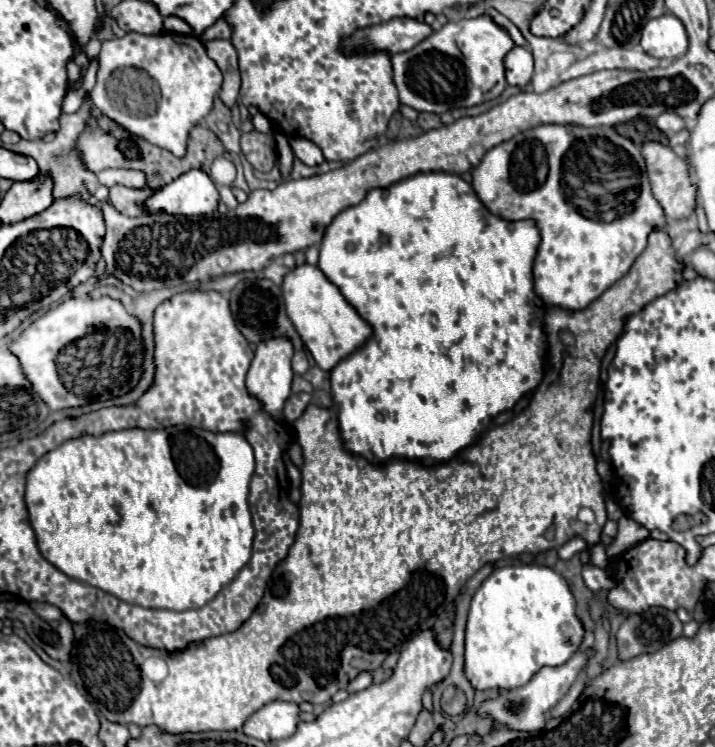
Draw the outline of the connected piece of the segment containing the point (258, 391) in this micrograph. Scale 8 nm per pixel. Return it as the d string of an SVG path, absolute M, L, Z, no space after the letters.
M274 337L274 339L262 341L256 347L254 361L252 361L250 371L246 375L246 381L248 381L246 387L248 387L248 391L256 399L260 399L262 405L264 405L264 409L272 417L276 417L276 419L282 419L282 407L284 407L284 401L290 395L290 385L292 385L292 377L294 377L294 371L290 367L292 355L294 355L294 347L292 347L292 341L288 337Z

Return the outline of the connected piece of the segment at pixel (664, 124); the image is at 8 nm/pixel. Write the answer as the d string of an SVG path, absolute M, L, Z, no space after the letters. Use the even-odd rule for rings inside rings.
M662 113L658 119L656 119L656 127L660 129L660 131L664 131L664 133L676 133L676 131L680 131L680 129L684 129L686 127L686 123L684 123L684 119L680 117L680 115L676 115L676 113Z

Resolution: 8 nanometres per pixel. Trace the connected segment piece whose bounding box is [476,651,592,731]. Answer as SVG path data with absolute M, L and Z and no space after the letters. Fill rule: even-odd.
M582 651L582 653L576 653L572 659L568 659L564 665L542 667L524 687L500 691L496 697L482 701L476 709L478 717L490 717L496 727L506 727L512 731L540 731L540 729L544 729L546 719L548 719L548 711L568 693L578 671L588 663L590 657L592 657L592 651Z

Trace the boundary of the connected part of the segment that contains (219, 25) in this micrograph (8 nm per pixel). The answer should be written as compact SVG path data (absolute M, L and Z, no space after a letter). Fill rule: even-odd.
M218 19L212 27L208 27L198 39L204 43L204 41L212 41L212 39L230 39L232 35L232 29L230 25L224 21L224 19Z

